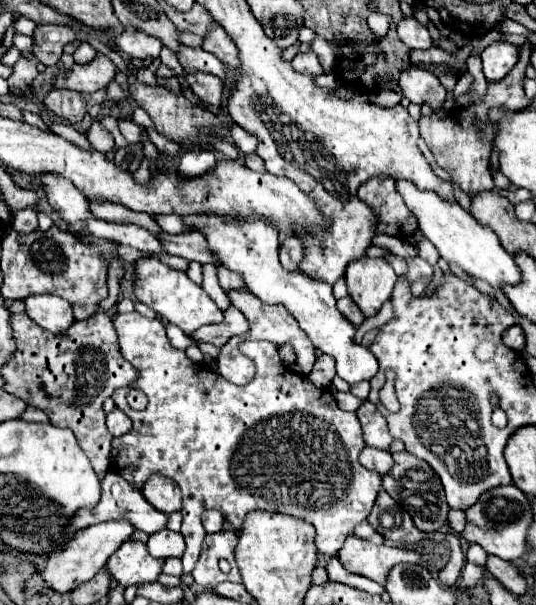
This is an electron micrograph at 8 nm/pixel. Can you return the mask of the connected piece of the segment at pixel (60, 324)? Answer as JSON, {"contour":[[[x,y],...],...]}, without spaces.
{"contour":[[[35,295],[25,299],[27,315],[45,331],[63,333],[75,321],[73,309],[67,301],[59,299],[57,295]]]}

